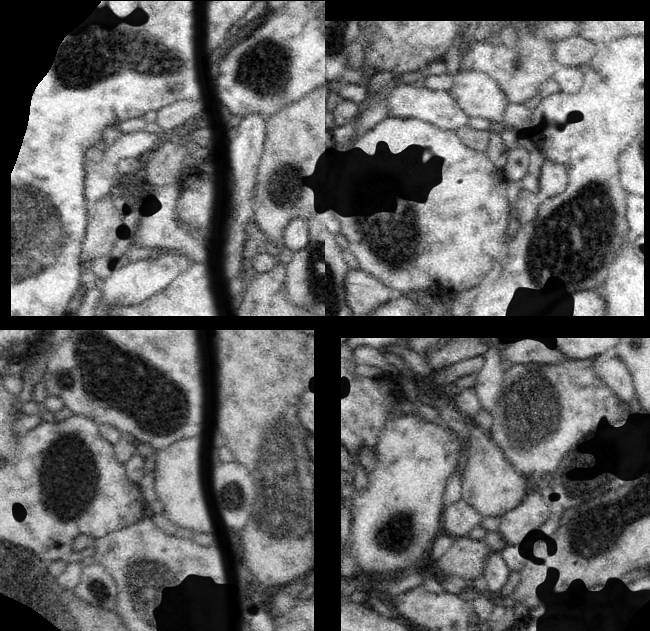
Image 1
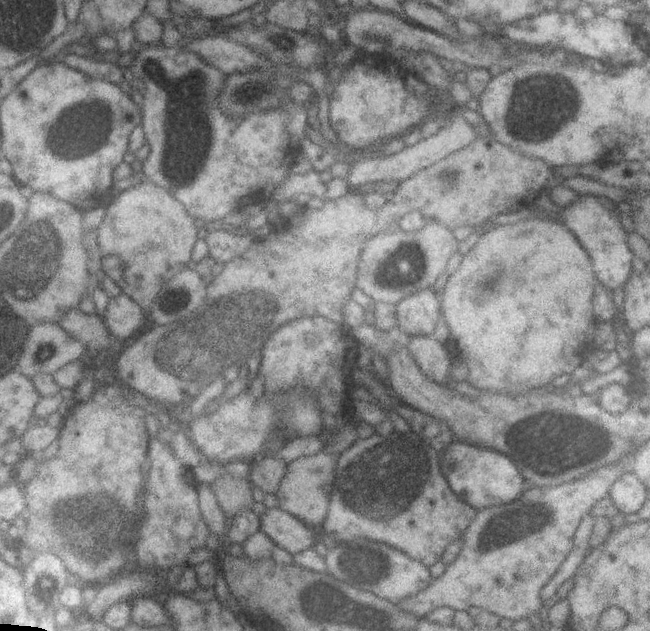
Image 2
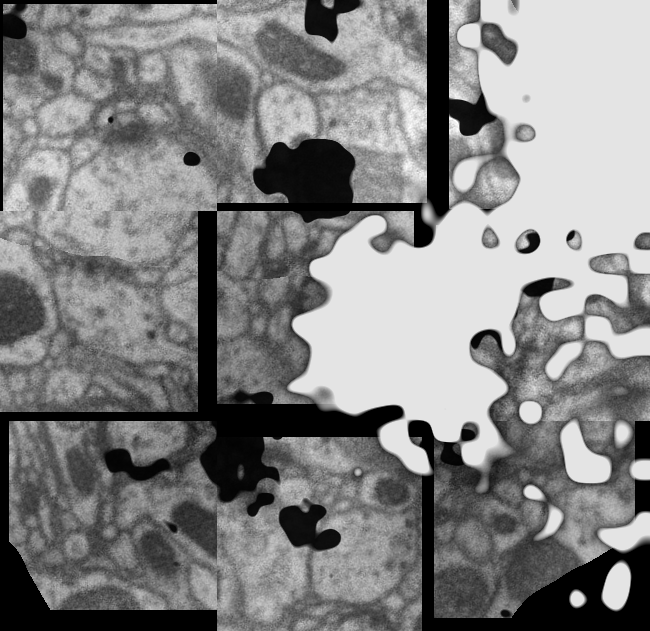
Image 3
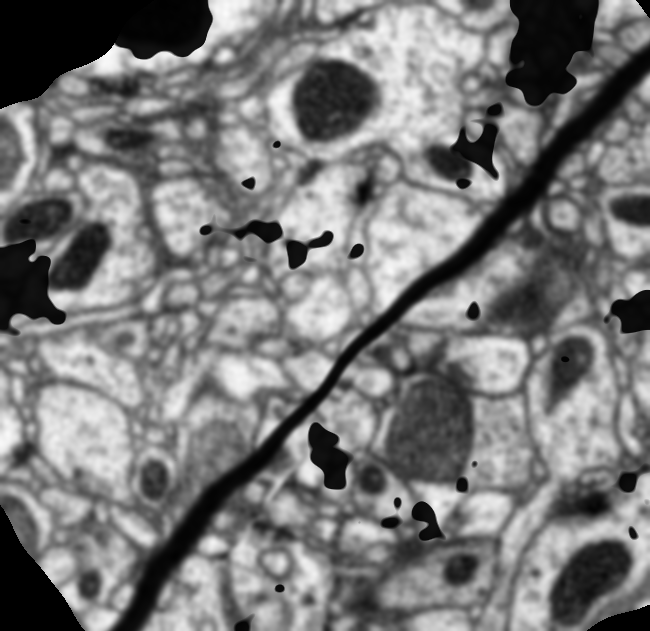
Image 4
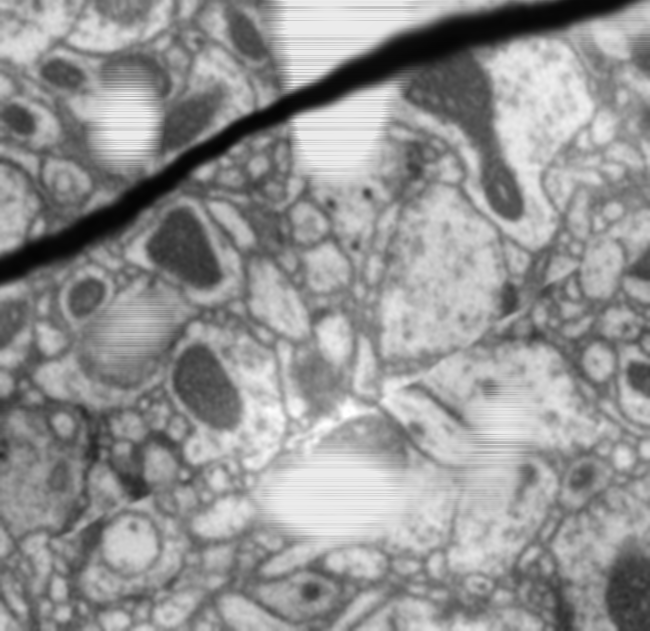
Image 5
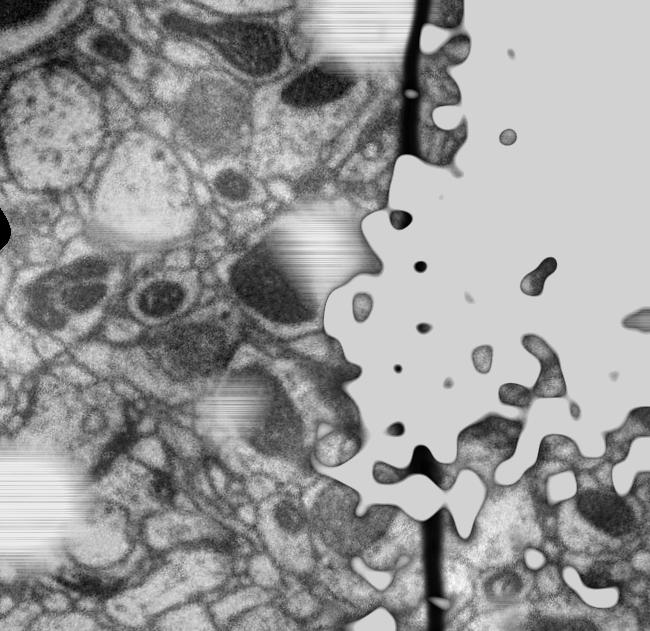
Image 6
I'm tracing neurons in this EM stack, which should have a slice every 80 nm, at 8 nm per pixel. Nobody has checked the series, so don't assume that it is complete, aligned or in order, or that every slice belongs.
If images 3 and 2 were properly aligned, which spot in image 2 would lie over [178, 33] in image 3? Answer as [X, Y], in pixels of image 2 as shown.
[631, 445]

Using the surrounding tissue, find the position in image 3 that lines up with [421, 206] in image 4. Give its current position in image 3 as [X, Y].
[55, 211]

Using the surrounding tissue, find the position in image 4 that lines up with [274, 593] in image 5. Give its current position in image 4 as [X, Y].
[428, 589]

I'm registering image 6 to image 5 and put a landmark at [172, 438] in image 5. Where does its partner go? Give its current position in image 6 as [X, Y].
[209, 443]

